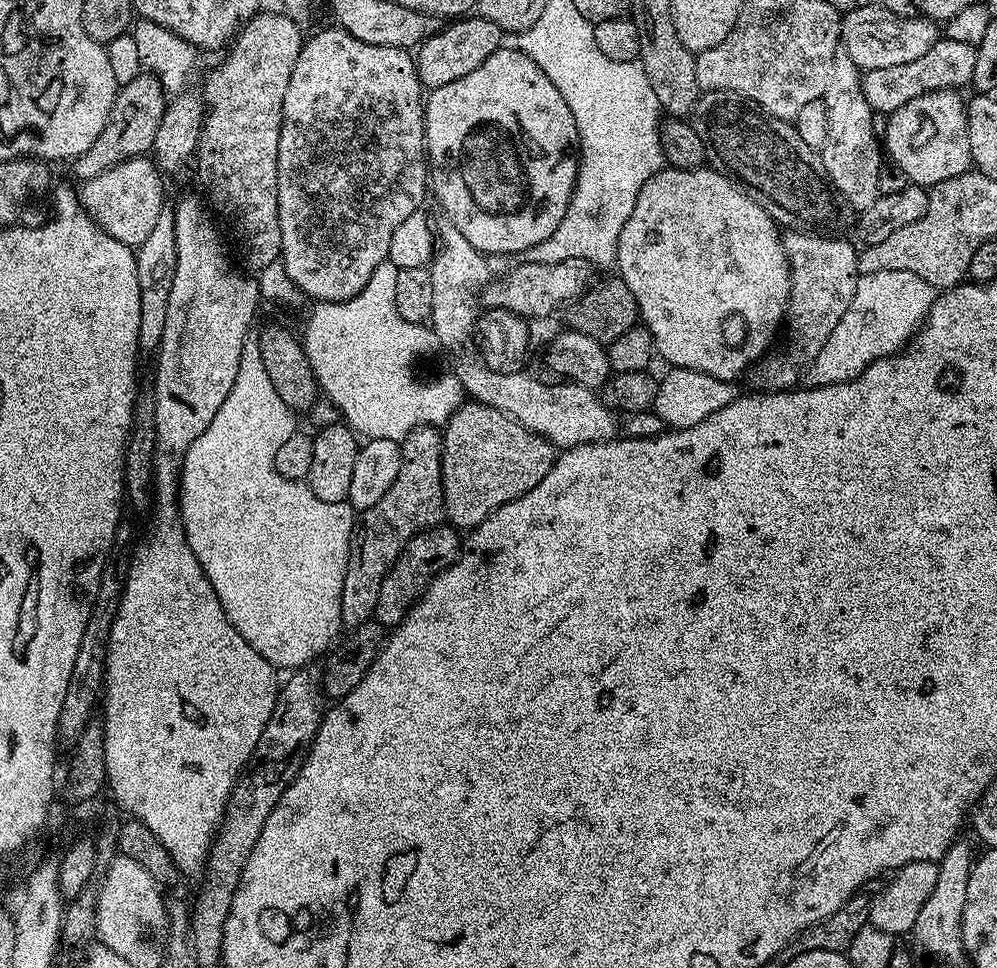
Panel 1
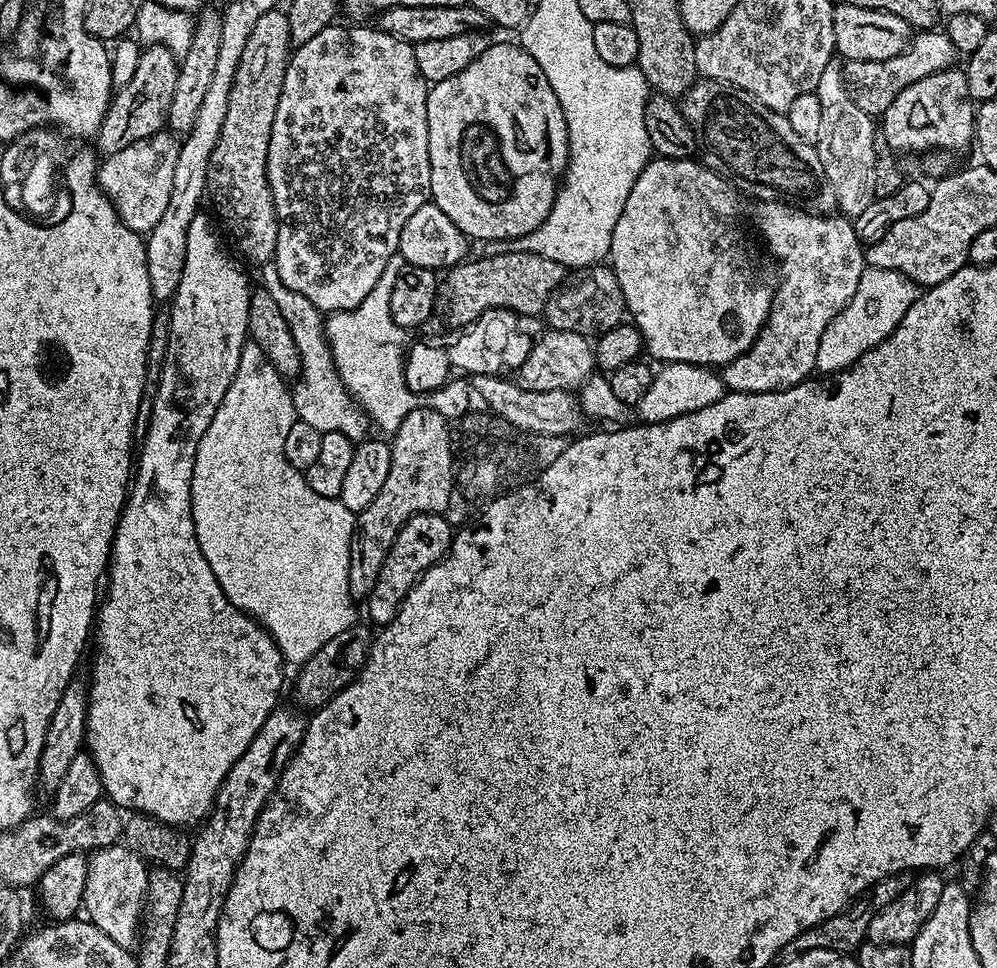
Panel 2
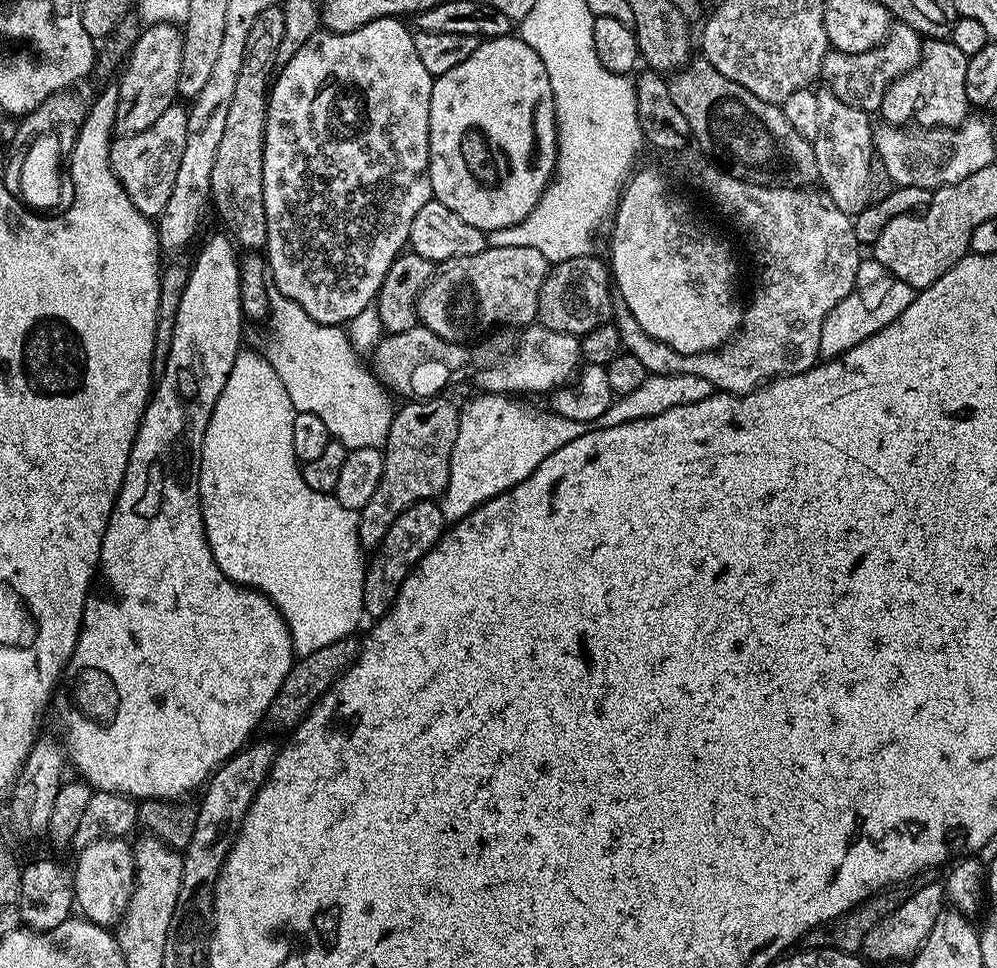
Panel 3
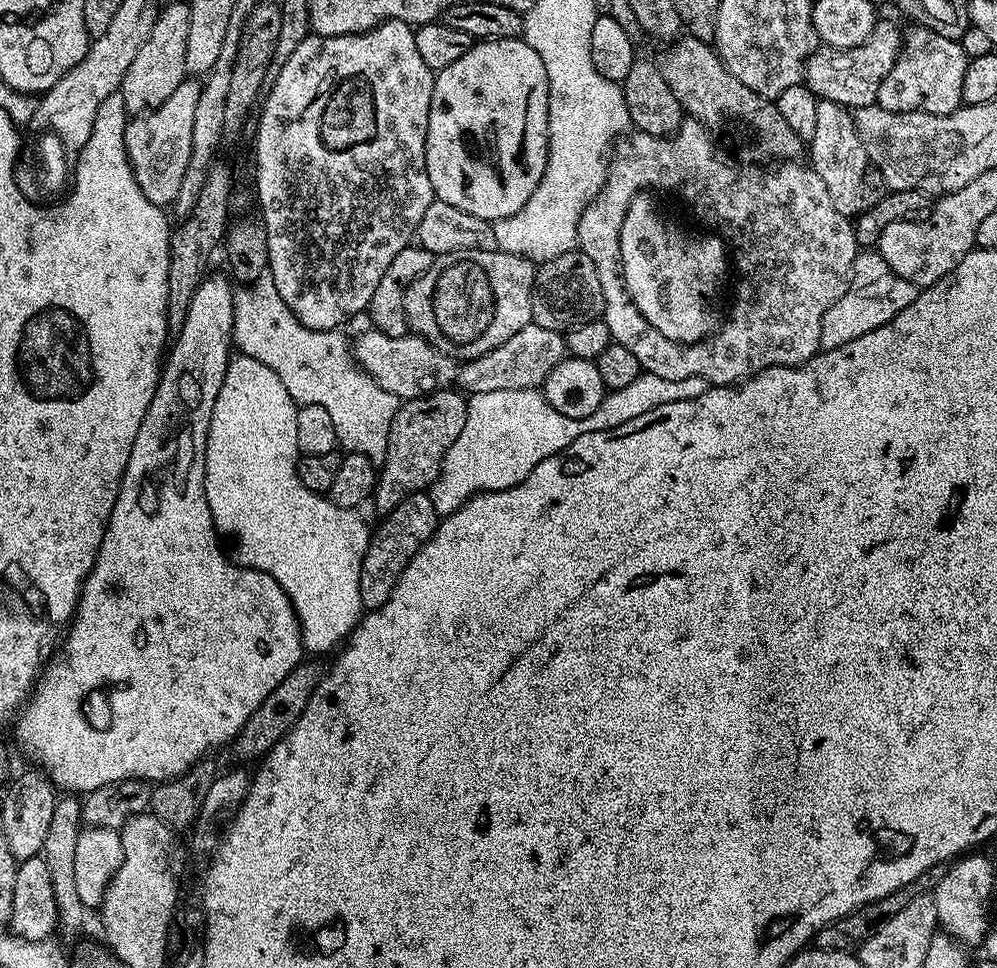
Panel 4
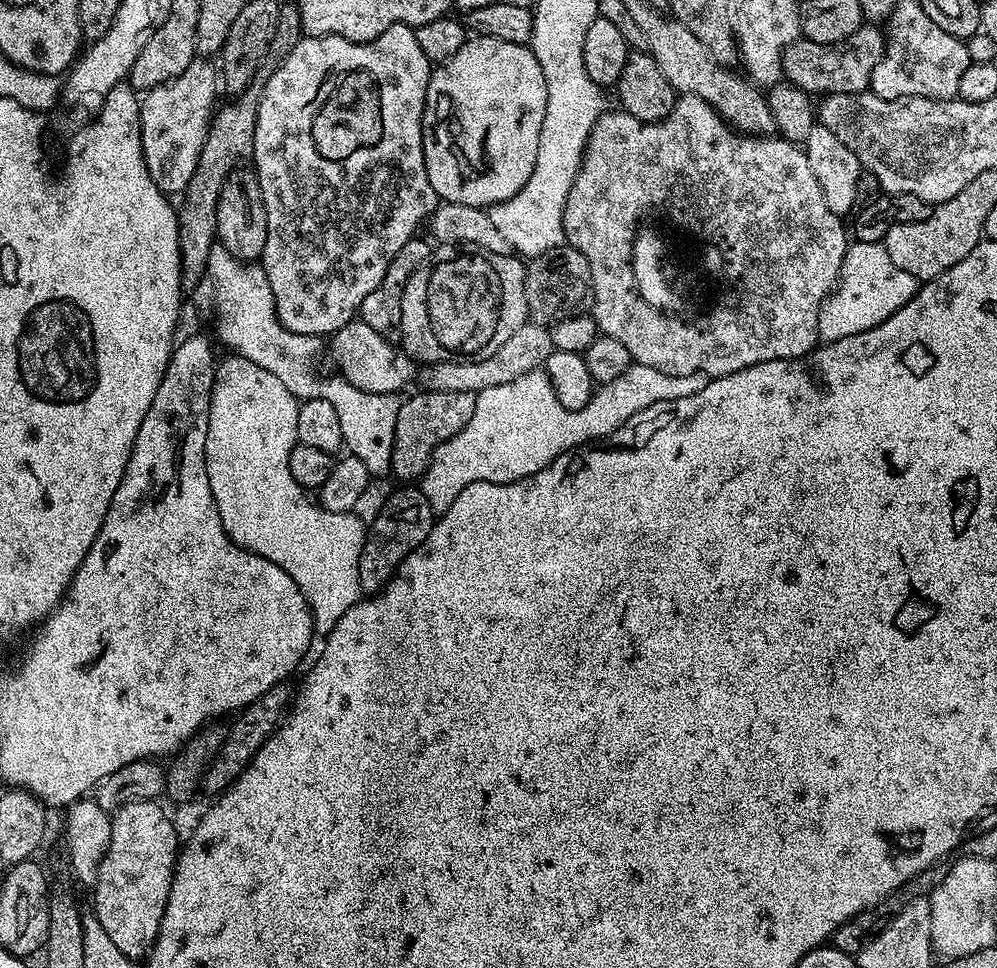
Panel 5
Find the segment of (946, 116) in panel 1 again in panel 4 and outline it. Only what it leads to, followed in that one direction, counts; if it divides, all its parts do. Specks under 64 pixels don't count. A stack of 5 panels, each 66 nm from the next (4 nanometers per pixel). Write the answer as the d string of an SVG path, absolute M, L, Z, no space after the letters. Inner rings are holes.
M912 26L903 33L900 53L890 74L878 86L876 103L891 112L950 114L961 107L962 78L966 78L969 59L958 40L942 38L942 34L923 26Z

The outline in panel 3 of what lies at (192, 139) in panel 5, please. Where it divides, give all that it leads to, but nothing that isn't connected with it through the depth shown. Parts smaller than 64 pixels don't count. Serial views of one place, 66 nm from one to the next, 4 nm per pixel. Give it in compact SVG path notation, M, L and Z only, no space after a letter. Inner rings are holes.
M183 103L172 104L154 122L133 136L117 135L112 142L110 160L112 173L119 178L130 202L142 215L158 218L166 210L166 201L174 190L174 178L178 178L178 166L186 151L186 122L188 109Z

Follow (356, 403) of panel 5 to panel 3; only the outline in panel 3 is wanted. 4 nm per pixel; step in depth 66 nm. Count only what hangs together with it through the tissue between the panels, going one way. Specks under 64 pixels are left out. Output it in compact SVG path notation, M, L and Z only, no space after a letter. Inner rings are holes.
M275 286L269 287L270 325L272 324L273 340L265 348L262 355L274 368L288 390L288 397L297 412L315 414L325 423L329 435L346 446L349 451L354 449L381 449L389 436L390 426L394 415L394 404L391 404L389 393L379 382L379 379L369 370L360 365L360 357L354 349L347 331L338 324L323 324L314 322L298 302L286 298L282 290Z

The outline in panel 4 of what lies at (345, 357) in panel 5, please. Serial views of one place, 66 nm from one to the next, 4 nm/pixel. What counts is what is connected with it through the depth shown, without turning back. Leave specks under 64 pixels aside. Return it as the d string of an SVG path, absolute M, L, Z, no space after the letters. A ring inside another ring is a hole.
M367 331L354 340L356 363L382 390L396 395L401 402L413 400L415 396L421 395L422 389L430 393L453 383L458 371L457 361L430 346L420 336L409 334L402 338L390 338L390 334Z

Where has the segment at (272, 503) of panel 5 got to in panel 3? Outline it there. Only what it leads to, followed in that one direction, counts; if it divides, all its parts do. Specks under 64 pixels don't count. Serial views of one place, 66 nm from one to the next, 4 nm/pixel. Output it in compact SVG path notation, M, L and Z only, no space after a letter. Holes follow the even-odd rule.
M242 348L235 356L234 367L230 370L230 378L226 378L226 386L222 386L222 394L218 394L214 414L210 414L210 422L206 426L206 434L202 442L200 505L202 506L202 518L208 545L214 554L214 562L218 562L222 574L226 574L228 580L233 580L244 588L255 588L257 592L271 598L272 604L280 611L290 630L293 653L300 654L305 650L330 646L330 642L338 642L357 631L355 628L359 626L360 619L365 619L366 616L362 602L366 556L360 546L360 514L357 509L344 508L342 502L336 500L335 495L310 490L310 486L306 486L306 482L292 484L292 468L268 468L268 448L272 448L272 444L268 444L268 412L264 412L264 404L268 404L268 384L256 384L256 392L244 392L244 400L248 400L248 408L260 408L260 412L240 412L240 376L252 376L252 380L268 380L268 372L271 368L268 360L259 351L254 352L248 348ZM252 440L256 440L256 444L260 444L260 448L256 448L256 456L252 456L252 448L248 448L248 444L252 444Z

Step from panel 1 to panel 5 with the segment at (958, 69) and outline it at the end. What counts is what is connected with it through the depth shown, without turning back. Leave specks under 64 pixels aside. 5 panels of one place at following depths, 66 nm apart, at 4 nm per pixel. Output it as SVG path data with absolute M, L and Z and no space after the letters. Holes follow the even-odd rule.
M862 26L837 44L819 44L807 38L795 40L784 52L783 79L809 94L854 94L869 91L874 66L884 57L884 33L876 26Z

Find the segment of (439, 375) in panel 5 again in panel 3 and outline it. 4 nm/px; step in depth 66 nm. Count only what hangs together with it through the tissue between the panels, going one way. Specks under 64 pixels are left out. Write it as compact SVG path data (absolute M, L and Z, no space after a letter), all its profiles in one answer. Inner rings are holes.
M538 322L525 327L520 336L520 341L516 344L513 352L505 354L501 360L496 360L493 364L488 364L476 376L476 384L481 393L484 394L516 394L512 392L546 392L552 394L557 388L568 384L577 375L582 364L580 355L580 337L562 334L558 330L544 328Z

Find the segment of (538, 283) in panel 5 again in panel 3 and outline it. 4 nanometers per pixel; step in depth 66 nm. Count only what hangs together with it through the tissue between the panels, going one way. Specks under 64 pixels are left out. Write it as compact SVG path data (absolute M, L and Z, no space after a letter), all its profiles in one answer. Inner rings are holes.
M599 255L583 256L582 258L570 258L561 264L552 264L548 269L546 282L542 282L542 290L538 294L538 310L536 320L544 328L558 330L562 334L582 337L590 330L609 323L614 316L614 288L610 283L610 268L598 258Z

